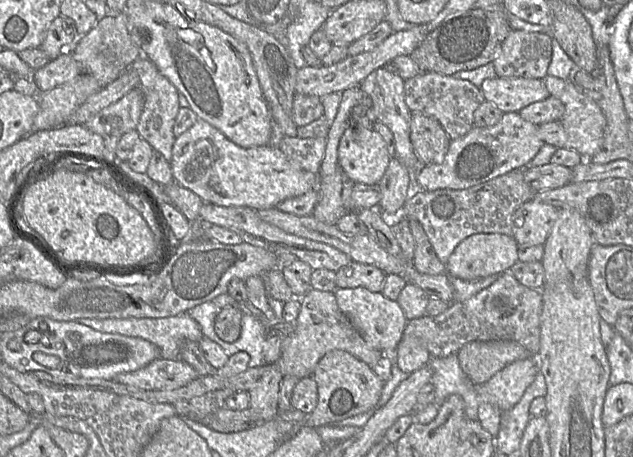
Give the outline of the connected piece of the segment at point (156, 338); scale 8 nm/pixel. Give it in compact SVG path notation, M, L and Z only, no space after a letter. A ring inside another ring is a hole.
M187 312L164 318L81 318L76 321L102 333L121 334L145 339L159 349L160 359L164 360L179 359L181 342L184 340L199 342L203 336L199 324Z

